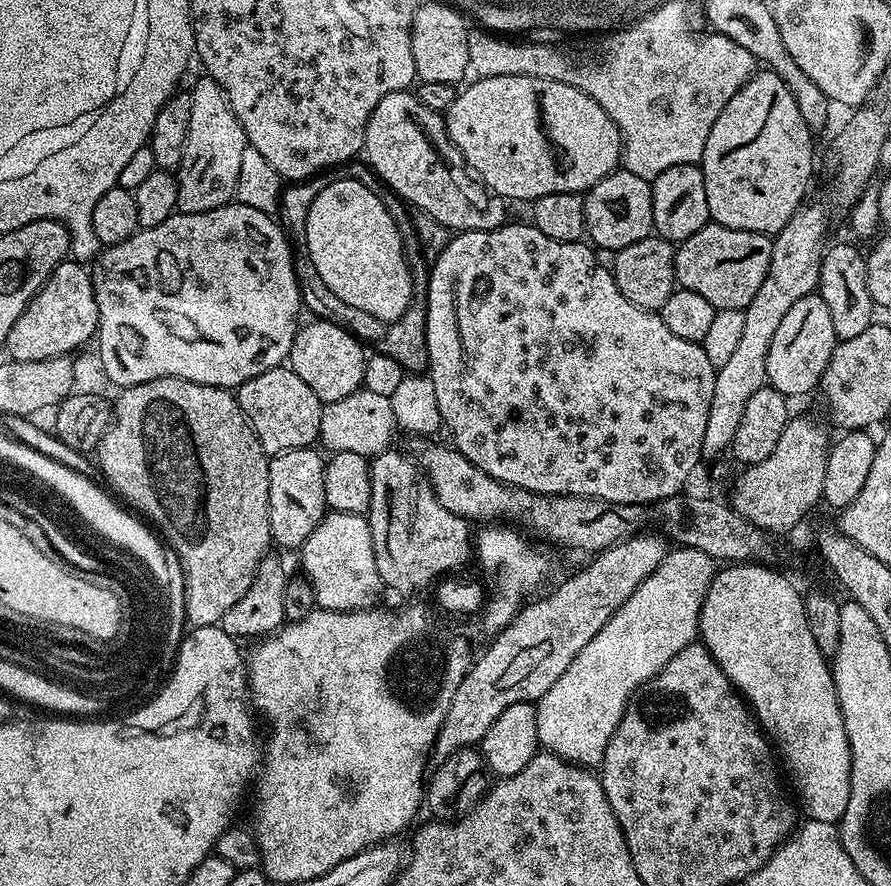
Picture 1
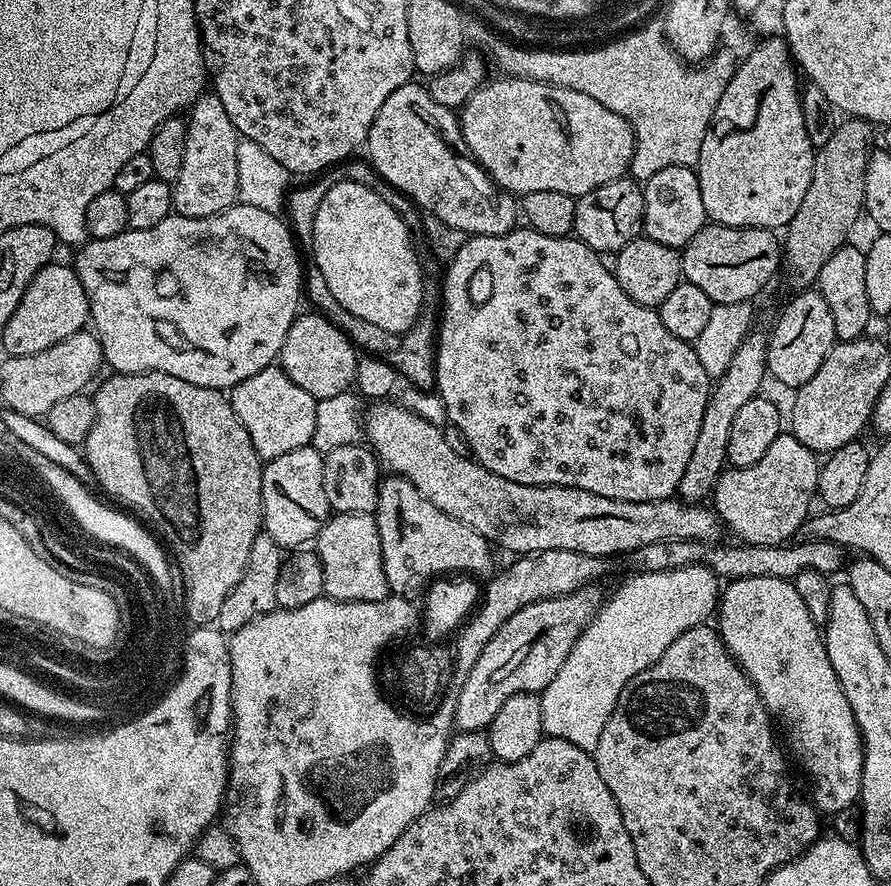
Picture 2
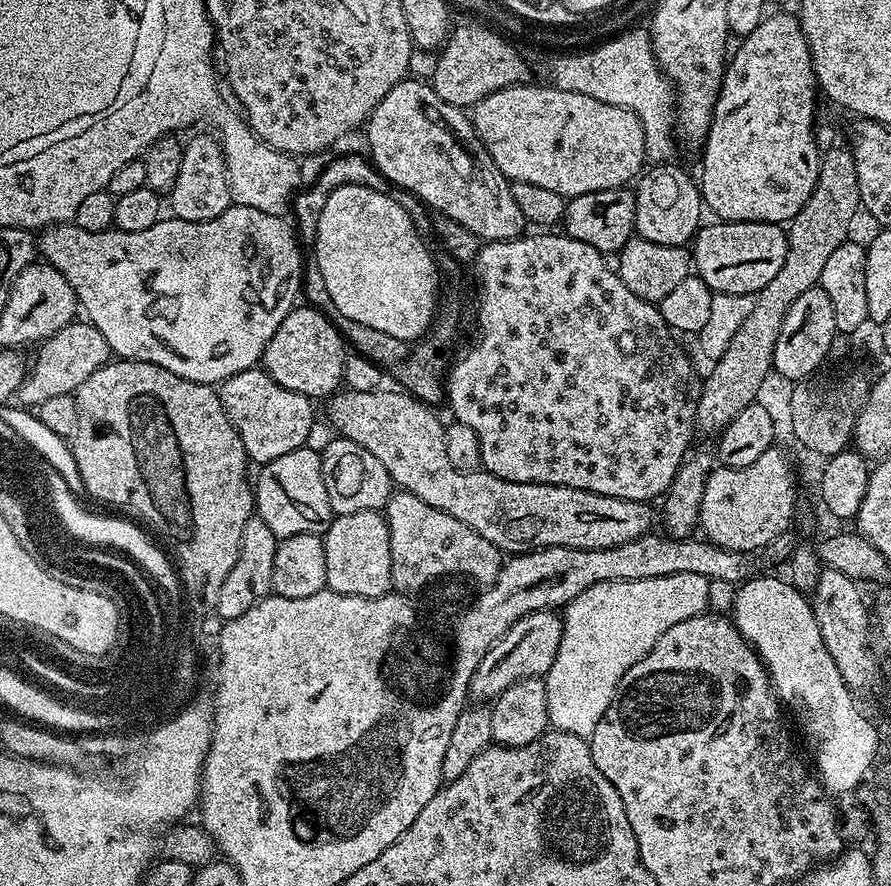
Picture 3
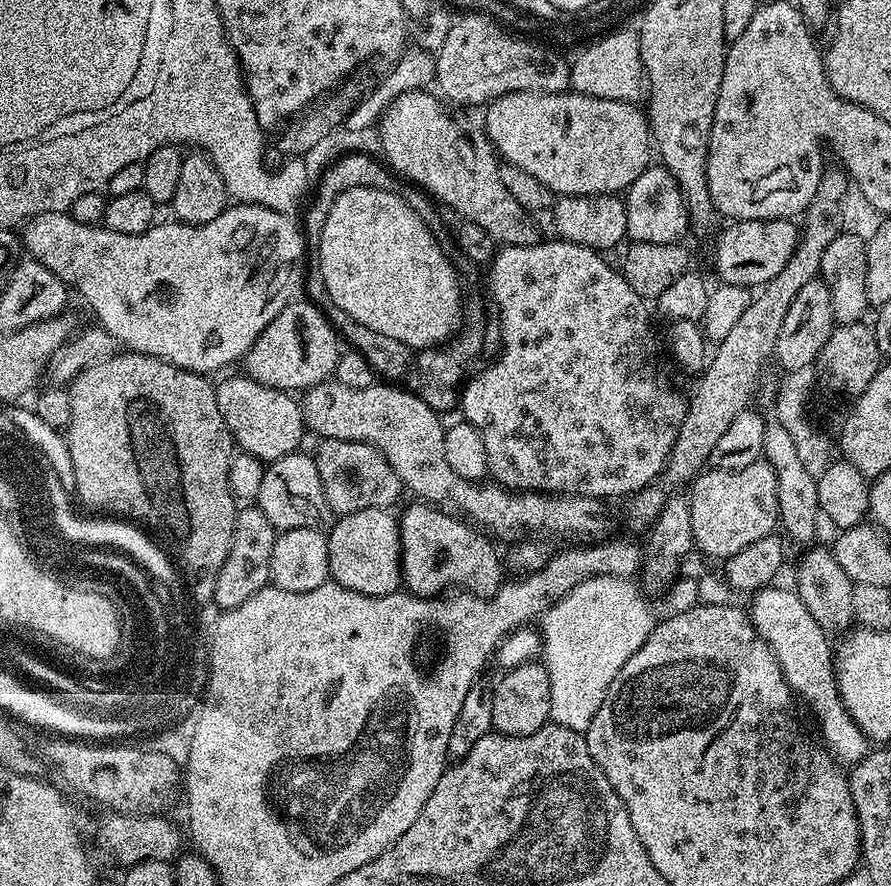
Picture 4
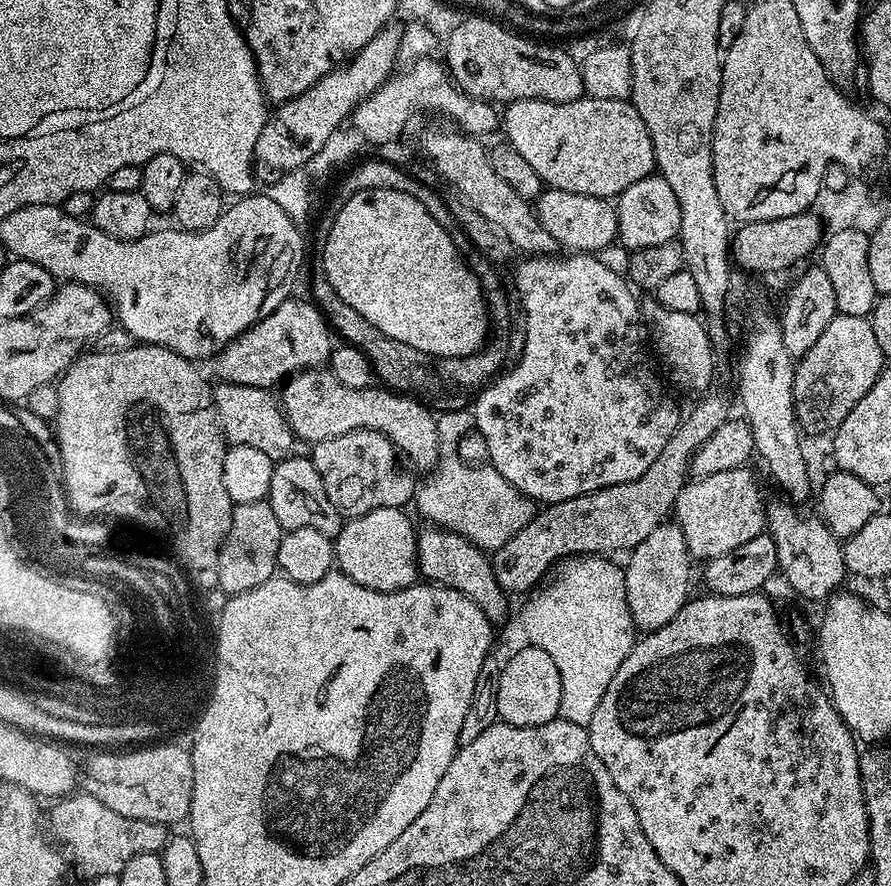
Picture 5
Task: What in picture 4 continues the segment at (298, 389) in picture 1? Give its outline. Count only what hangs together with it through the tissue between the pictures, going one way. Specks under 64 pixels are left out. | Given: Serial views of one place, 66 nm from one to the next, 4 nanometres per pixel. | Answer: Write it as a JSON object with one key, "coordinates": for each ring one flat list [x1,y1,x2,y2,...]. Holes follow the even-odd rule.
{"coordinates":[[237,374,228,384,219,385,222,422,228,424,237,449,245,448,252,456,289,456,299,446,302,431,302,404,291,392,281,392,255,383,248,376]]}

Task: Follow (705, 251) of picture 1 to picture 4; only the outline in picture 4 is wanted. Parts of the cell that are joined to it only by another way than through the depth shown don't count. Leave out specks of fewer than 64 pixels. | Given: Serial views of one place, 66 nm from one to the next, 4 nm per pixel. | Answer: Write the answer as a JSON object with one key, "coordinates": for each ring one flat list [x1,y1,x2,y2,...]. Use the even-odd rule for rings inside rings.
{"coordinates":[[791,219,787,220,737,220,729,223,716,236,716,245,712,248,712,268,716,271,716,280,721,284,733,284,748,289,762,286,786,262,800,241,800,228]]}

